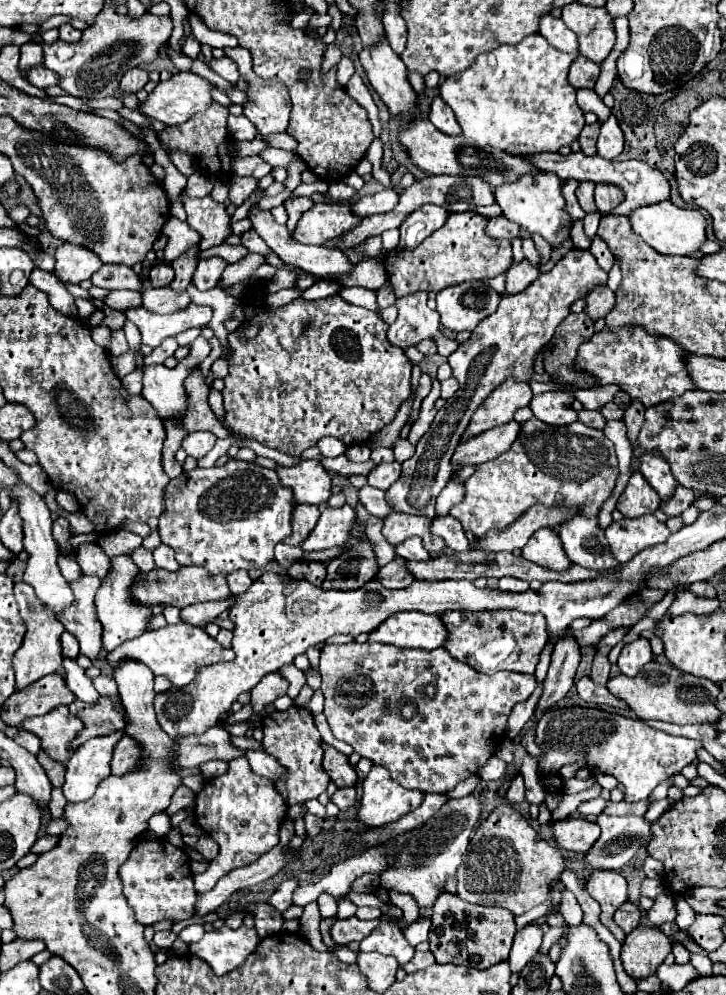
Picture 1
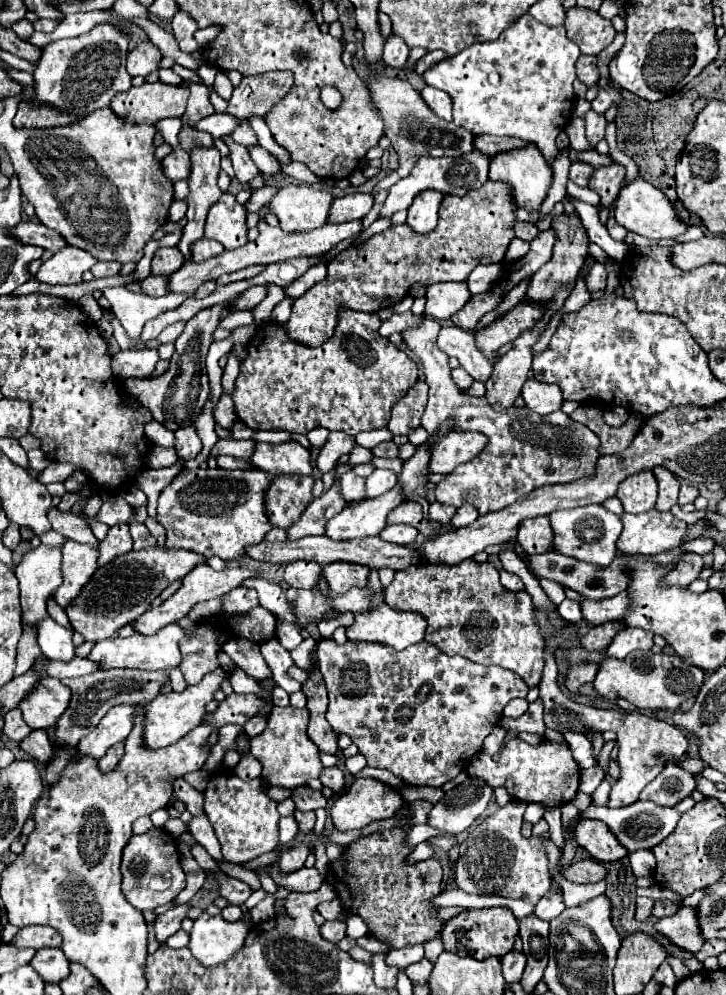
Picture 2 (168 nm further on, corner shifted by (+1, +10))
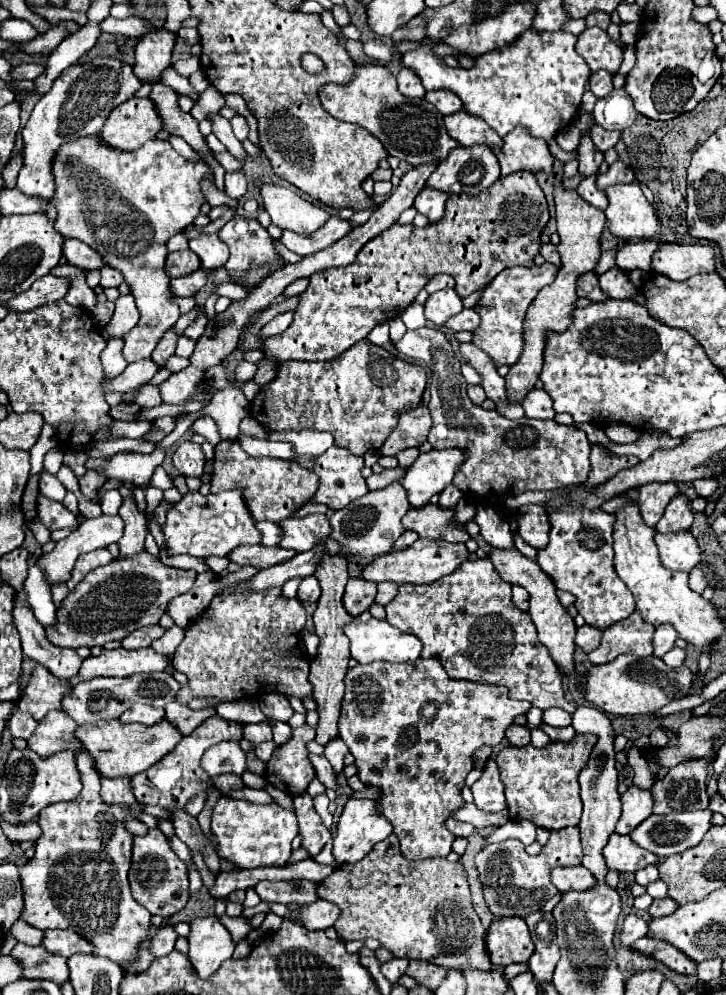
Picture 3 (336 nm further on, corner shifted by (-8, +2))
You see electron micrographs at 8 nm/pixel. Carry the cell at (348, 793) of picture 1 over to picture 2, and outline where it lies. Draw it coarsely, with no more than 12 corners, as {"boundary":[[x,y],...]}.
{"boundary":[[324,767],[320,783],[338,793],[344,789],[344,773]]}

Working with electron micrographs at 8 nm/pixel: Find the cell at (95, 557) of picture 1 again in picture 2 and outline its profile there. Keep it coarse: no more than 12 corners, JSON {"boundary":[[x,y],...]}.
{"boundary":[[48,509],[52,529],[78,543],[98,545],[86,519]]}

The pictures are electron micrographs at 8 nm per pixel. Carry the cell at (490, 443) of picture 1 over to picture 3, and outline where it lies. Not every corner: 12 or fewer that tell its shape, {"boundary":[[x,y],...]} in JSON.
{"boundary":[[465,449],[421,453],[401,479],[411,507],[453,481]]}

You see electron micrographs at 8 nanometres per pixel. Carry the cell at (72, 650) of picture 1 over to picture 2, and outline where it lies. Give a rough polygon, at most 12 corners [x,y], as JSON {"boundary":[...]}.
{"boundary":[[48,599],[48,613],[60,625],[70,627],[66,611]]}

